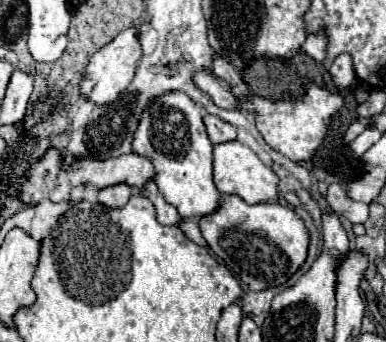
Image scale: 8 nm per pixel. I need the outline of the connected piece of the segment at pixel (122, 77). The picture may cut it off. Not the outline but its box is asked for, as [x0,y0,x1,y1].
[79,27,141,105]

